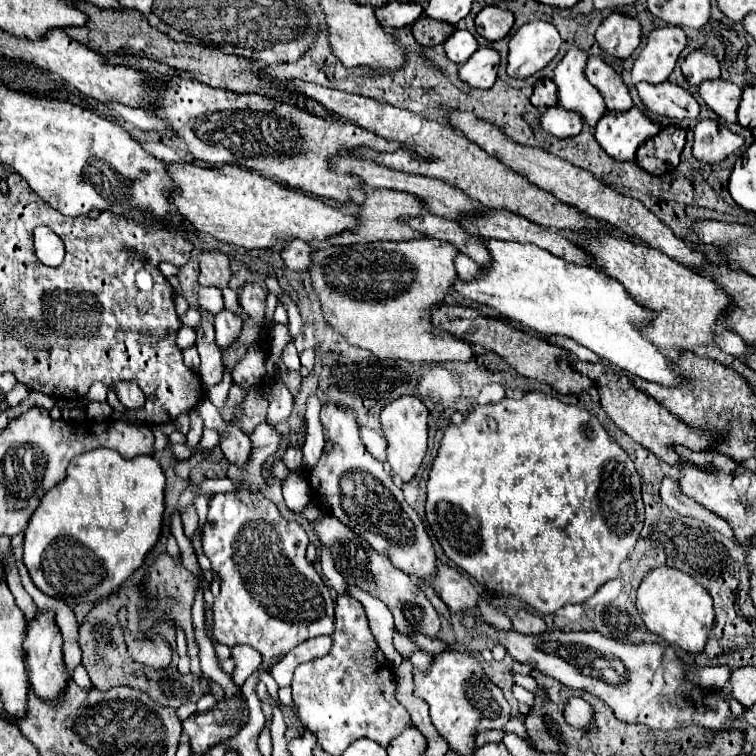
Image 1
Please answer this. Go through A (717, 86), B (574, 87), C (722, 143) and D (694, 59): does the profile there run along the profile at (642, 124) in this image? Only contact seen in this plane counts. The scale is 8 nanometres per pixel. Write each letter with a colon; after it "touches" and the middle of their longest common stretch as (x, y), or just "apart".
A: apart
B: touches (599, 120)
C: apart
D: apart

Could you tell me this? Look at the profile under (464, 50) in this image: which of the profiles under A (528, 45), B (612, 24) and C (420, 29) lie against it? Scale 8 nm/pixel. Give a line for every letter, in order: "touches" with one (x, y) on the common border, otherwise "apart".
A: apart
B: apart
C: touches (449, 36)

